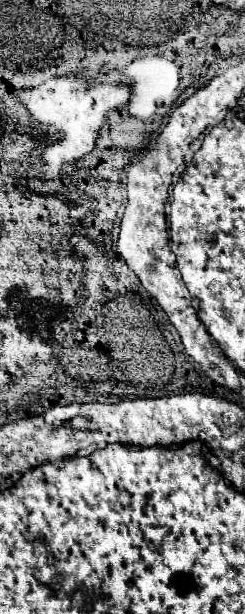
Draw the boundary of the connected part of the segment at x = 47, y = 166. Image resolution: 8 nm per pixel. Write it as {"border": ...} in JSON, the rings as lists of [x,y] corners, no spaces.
{"border":[[[78,73],[78,75],[50,79],[36,89],[18,91],[18,97],[26,105],[26,109],[30,111],[32,123],[52,125],[60,133],[60,140],[52,144],[50,148],[45,148],[42,153],[42,161],[44,161],[42,177],[54,179],[60,173],[63,165],[82,159],[86,153],[90,153],[94,149],[98,129],[104,123],[108,111],[118,109],[128,103],[130,87],[90,83],[90,81],[84,81],[82,73]]]}

